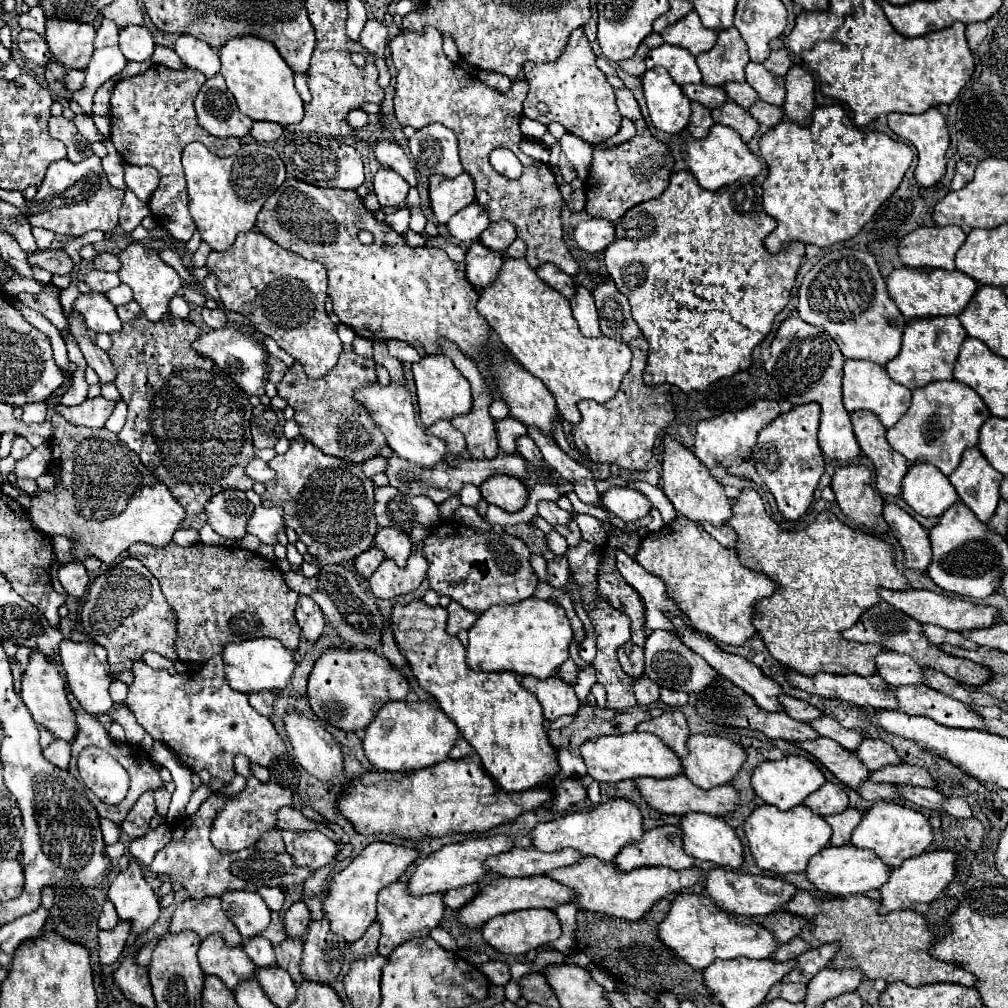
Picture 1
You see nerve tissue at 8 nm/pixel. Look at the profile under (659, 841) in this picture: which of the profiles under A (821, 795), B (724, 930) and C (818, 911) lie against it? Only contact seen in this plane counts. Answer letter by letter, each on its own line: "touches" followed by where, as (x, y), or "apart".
A: apart
B: apart
C: apart

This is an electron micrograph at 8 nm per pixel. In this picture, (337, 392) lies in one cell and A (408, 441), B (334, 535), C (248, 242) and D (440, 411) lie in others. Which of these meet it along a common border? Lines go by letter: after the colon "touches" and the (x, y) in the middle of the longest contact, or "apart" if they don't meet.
A: touches (367, 413)
B: touches (325, 452)
C: touches (318, 377)
D: apart

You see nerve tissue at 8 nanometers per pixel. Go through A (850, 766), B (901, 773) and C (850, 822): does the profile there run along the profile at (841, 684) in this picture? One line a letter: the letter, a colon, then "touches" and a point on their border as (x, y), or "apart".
A: apart
B: apart
C: apart

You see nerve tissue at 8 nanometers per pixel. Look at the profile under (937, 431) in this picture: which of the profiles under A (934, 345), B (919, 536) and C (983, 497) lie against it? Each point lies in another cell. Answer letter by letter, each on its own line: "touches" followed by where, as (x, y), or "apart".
A: touches (932, 382)
B: apart
C: touches (961, 458)

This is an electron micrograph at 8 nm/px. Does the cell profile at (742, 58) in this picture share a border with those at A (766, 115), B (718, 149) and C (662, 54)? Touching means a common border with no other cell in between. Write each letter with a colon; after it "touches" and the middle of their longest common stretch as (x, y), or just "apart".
A: apart
B: apart
C: touches (698, 68)

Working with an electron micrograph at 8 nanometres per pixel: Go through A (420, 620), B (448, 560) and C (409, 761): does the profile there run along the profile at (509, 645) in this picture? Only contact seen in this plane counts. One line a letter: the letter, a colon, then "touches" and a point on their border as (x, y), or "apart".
A: touches (486, 671)
B: touches (506, 603)
C: apart

